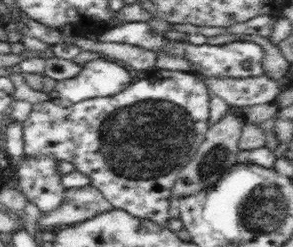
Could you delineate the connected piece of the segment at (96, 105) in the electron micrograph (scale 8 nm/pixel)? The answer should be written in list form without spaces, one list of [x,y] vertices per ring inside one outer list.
[[[155,68],[113,97],[90,98],[68,107],[51,100],[35,103],[22,123],[24,153],[31,157],[53,155],[57,162],[72,162],[75,170],[88,176],[91,185],[102,192],[113,208],[167,227],[170,220],[167,211],[172,205],[171,188],[209,130],[212,96],[197,74]]]

